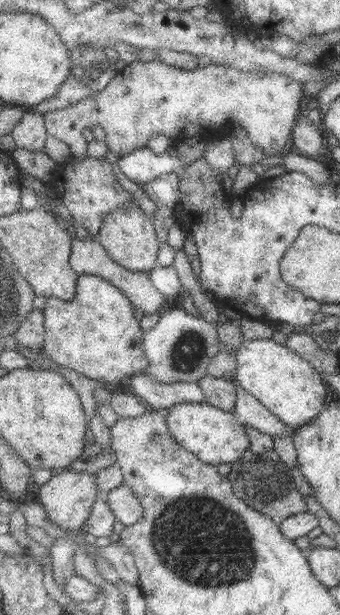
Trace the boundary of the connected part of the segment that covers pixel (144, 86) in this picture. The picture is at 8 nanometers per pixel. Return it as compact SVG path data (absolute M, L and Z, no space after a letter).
M158 58L152 62L144 63L142 61L138 61L128 64L127 67L120 74L118 74L116 78L114 78L114 81L110 84L110 86L107 86L104 90L102 90L102 92L99 92L97 95L83 100L74 106L49 112L46 114L46 117L49 134L53 134L56 138L66 141L72 147L72 152L76 157L87 156L89 142L86 140L86 136L84 136L84 130L86 130L86 128L92 128L93 126L100 125L107 130L107 133L109 134L108 140L106 142L108 148L112 150L112 152L115 152L115 154L119 157L123 157L124 155L130 154L131 152L147 147L148 140L150 140L154 134L164 134L168 137L173 136L178 142L184 140L185 138L202 136L204 132L208 130L208 128L214 128L214 130L218 130L218 128L222 128L222 126L228 126L228 124L230 124L230 126L242 126L247 131L248 137L256 146L256 148L258 150L263 150L266 156L272 156L272 154L280 154L280 152L284 150L284 146L290 142L290 136L293 136L293 132L290 130L290 128L295 128L294 118L296 118L296 114L300 112L300 104L302 104L302 83L283 74L276 72L266 72L266 74L258 76L258 74L252 74L252 72L242 71L233 66L216 64L214 62L205 66L205 68L187 70L177 68L171 64L166 64L166 62L164 62L162 59Z

